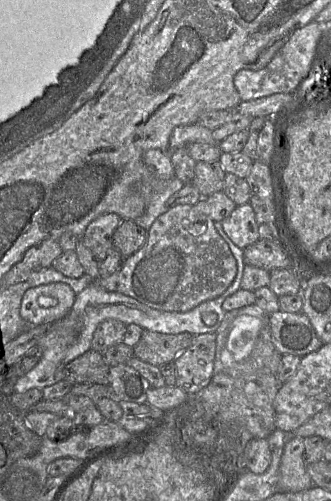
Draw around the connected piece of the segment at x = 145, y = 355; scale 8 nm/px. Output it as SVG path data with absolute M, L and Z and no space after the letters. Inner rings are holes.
M144 330L140 341L134 347L134 356L140 360L161 366L175 358L191 344L194 335L188 332L164 334Z

